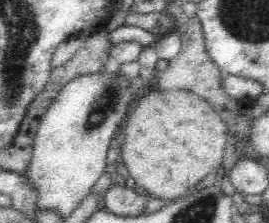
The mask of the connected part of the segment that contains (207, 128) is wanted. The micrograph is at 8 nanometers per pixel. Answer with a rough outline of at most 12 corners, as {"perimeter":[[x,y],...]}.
{"perimeter":[[149,88],[118,163],[151,199],[221,165],[229,131],[193,92]]}

